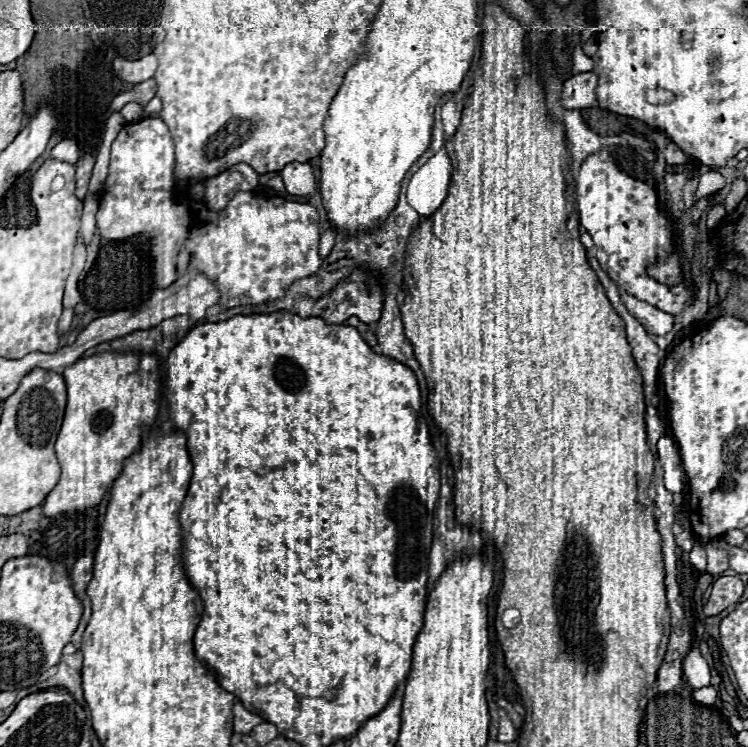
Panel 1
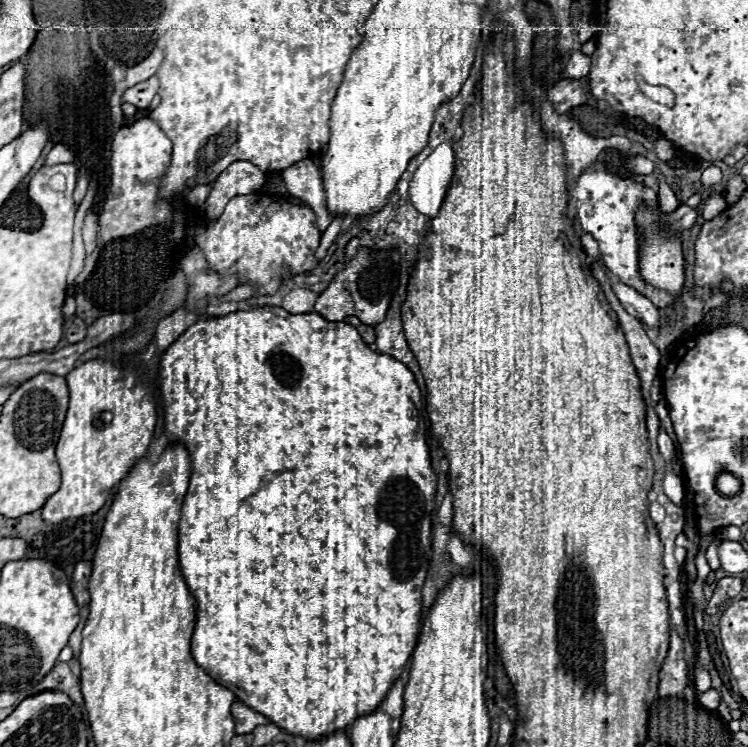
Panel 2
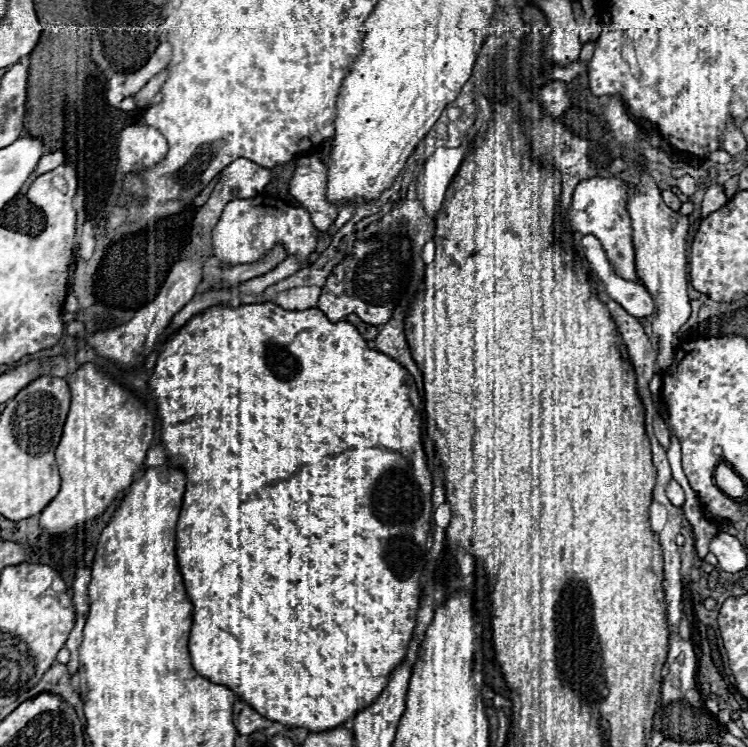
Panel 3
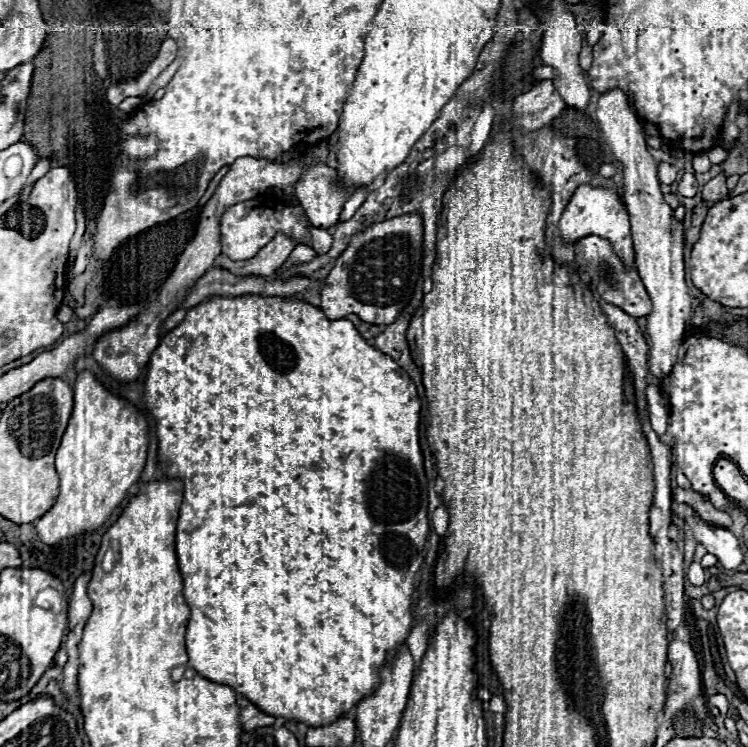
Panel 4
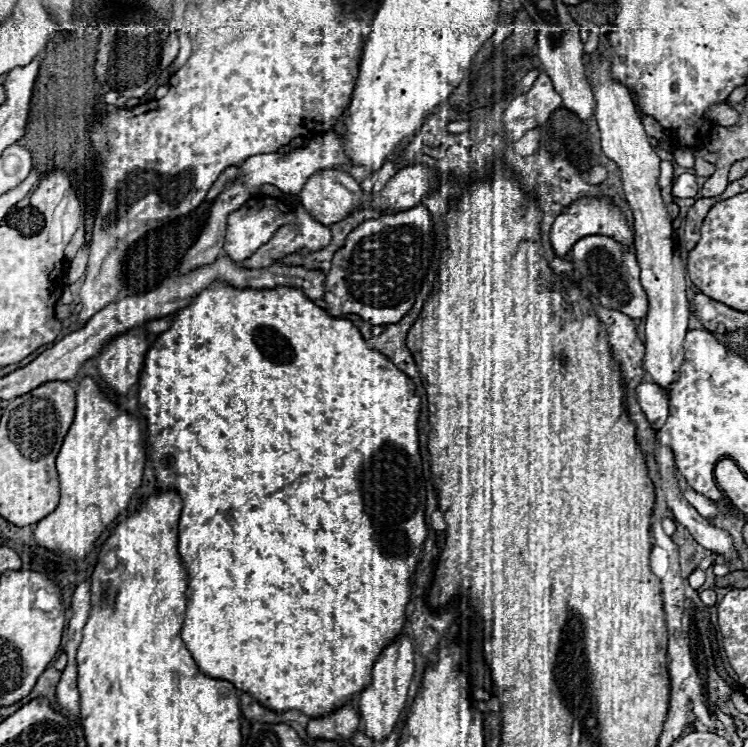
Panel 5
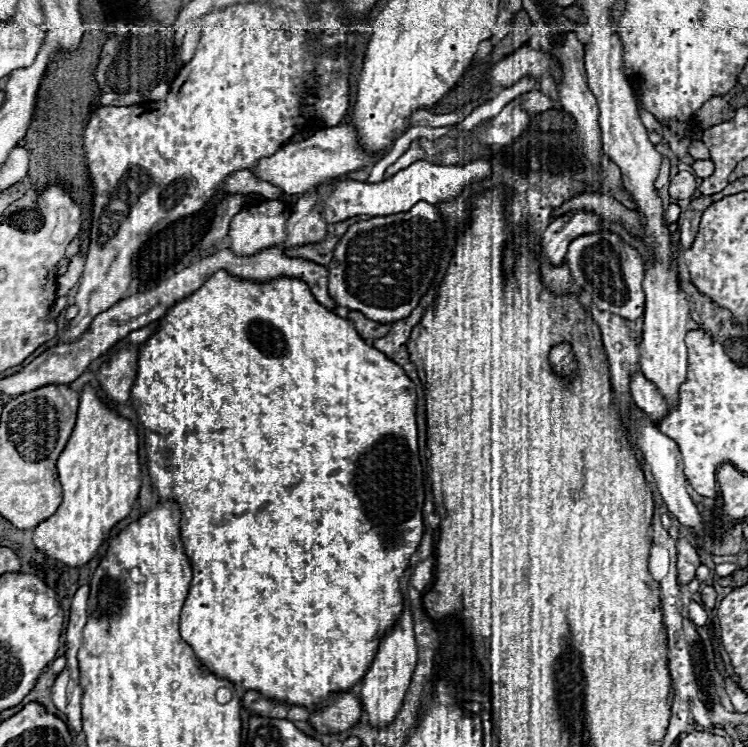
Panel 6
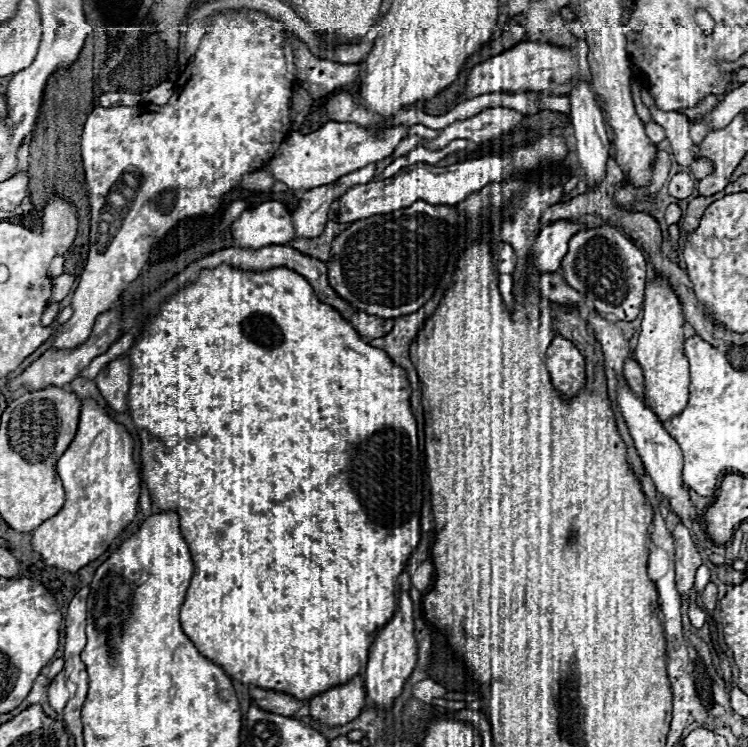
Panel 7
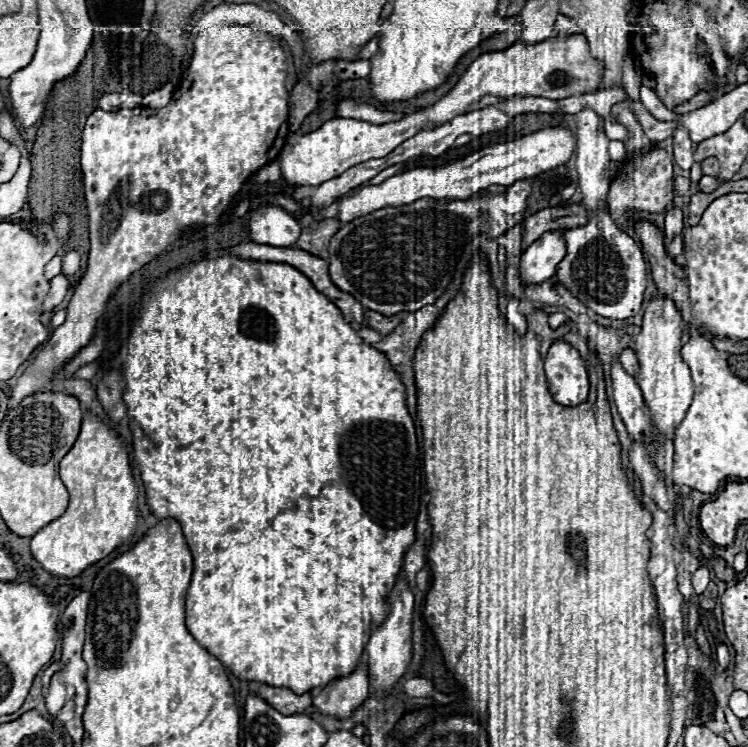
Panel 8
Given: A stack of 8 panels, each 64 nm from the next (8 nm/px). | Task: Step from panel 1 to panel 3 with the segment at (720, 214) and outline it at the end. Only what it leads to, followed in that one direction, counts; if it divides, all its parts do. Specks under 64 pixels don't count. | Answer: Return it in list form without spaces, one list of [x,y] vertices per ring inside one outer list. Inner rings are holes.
[[[712,184],[702,200],[702,218],[708,218],[712,212],[716,212],[716,208],[722,208],[728,202],[728,198],[724,196],[724,188],[718,184]]]

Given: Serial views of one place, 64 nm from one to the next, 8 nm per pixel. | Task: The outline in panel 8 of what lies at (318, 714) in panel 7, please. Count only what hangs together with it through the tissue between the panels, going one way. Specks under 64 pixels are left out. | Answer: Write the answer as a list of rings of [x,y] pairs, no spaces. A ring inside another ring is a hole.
[[[358,664],[358,668],[342,678],[324,686],[312,700],[316,712],[332,716],[338,720],[350,718],[352,712],[368,698],[368,668]]]

